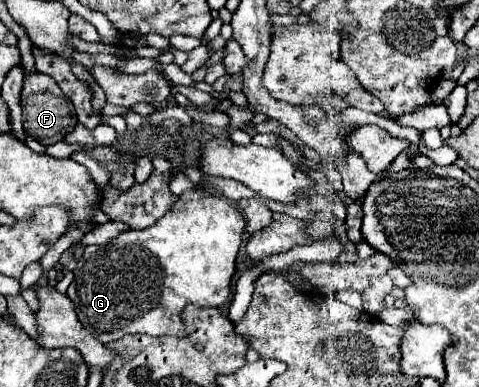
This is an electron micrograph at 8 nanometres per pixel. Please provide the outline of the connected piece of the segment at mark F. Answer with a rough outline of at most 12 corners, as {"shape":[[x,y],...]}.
{"shape":[[25,76],[25,132],[45,146],[77,124],[51,76]]}

